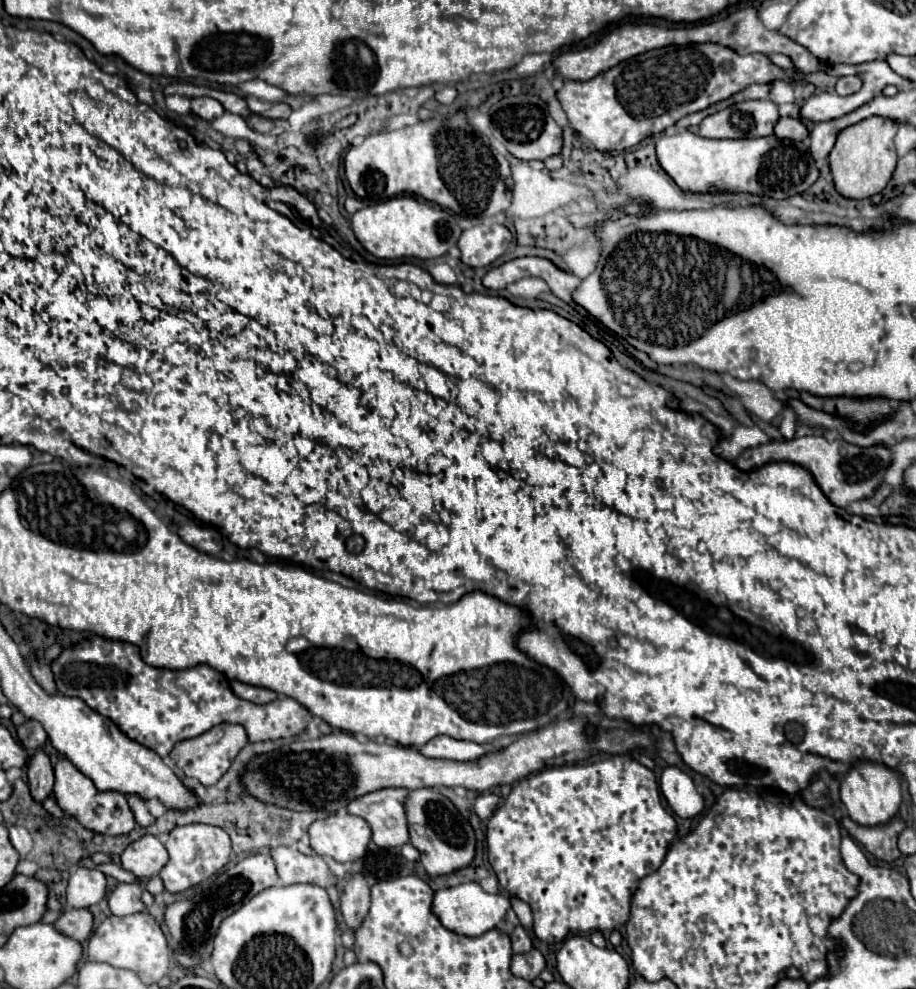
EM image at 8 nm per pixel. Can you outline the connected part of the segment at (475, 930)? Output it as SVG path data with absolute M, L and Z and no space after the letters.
M464 882L452 888L442 888L434 894L434 914L440 918L440 922L462 936L482 936L484 932L496 928L500 920L504 920L506 910L510 908L510 898L502 894L488 894L480 888L478 882Z

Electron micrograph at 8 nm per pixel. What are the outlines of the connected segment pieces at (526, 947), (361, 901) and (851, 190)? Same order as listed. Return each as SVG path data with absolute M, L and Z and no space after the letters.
M516 926L514 932L510 934L512 938L512 950L514 954L524 954L524 952L530 952L532 950L532 938L528 934L528 930L524 926Z
M352 874L346 880L344 892L340 896L340 910L348 928L356 930L366 918L368 908L370 908L370 886L364 874Z
M882 116L866 118L854 126L844 128L838 134L838 140L830 152L830 170L834 174L836 190L846 198L868 198L884 190L884 186L890 182L894 168L896 168L896 148L894 148L894 136L898 130L898 122Z

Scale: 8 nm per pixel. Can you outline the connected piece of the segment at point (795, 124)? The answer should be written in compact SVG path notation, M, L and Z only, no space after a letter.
M780 118L774 126L774 134L778 138L790 138L790 140L804 140L808 136L808 128L800 118Z

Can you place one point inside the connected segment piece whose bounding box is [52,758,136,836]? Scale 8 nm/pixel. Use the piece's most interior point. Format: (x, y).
(106, 812)

